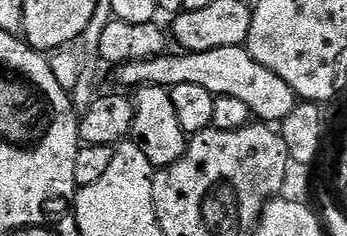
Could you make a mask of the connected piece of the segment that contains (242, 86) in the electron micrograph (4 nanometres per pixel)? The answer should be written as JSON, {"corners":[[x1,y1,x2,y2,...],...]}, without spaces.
{"corners":[[244,46,234,48,214,48,210,52,169,52,151,58,128,62,115,71,116,78,124,86,139,88,142,86,167,86,169,88,178,84,199,84,206,88,206,92,222,96,234,96,237,100,246,103,250,108,253,119,264,124,281,124,293,112,298,103,296,90,291,81,258,64,254,56]]}

